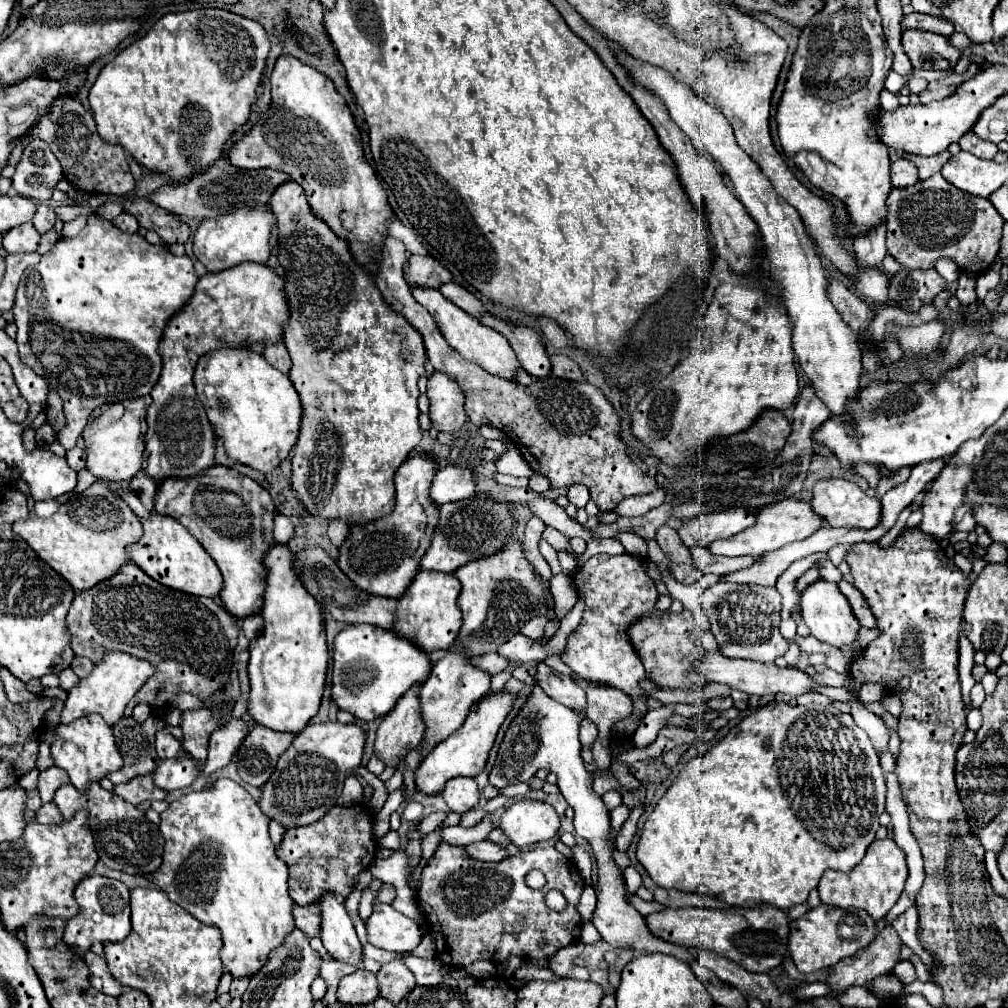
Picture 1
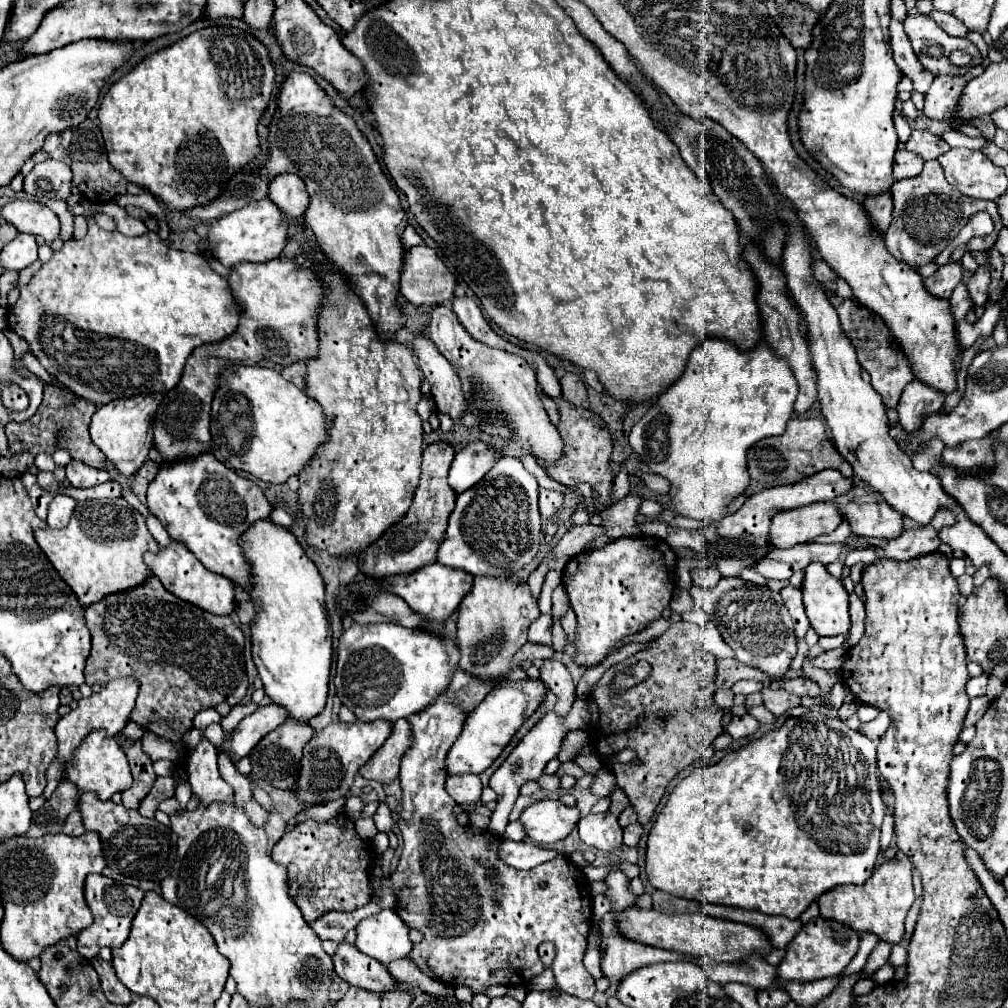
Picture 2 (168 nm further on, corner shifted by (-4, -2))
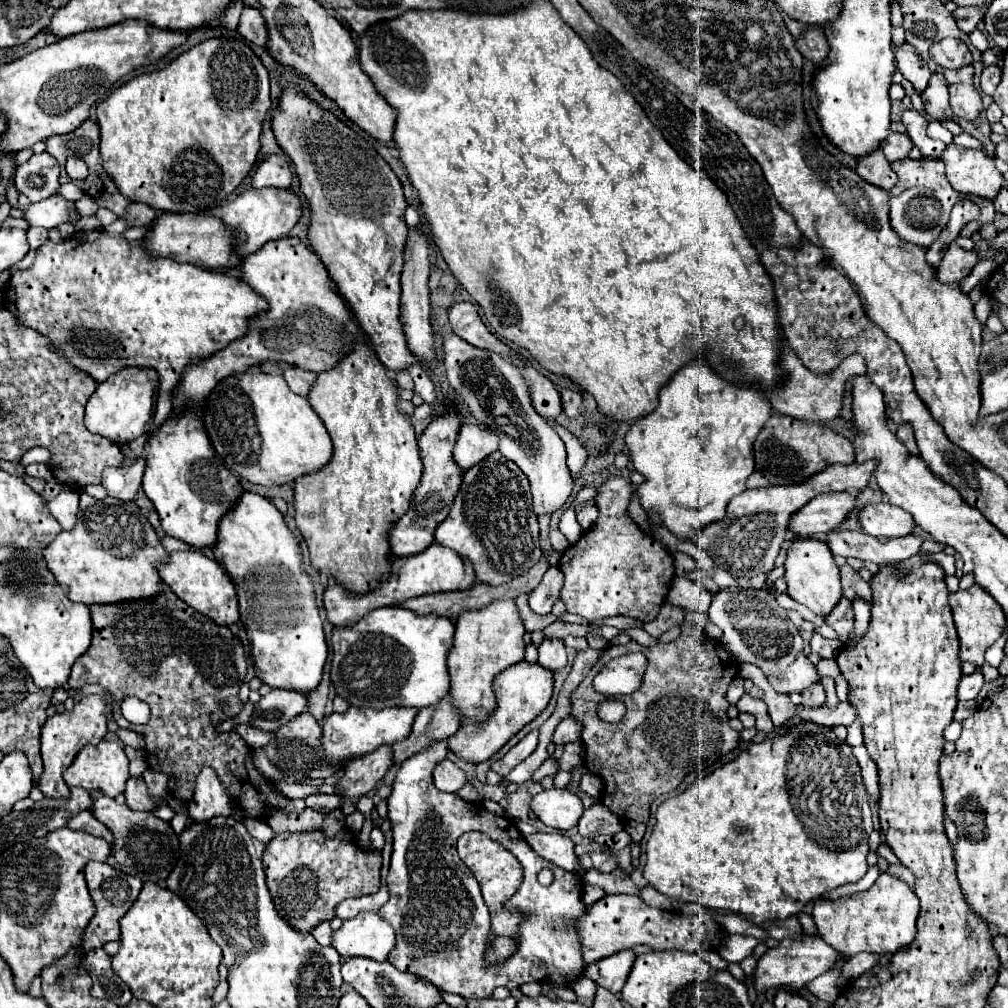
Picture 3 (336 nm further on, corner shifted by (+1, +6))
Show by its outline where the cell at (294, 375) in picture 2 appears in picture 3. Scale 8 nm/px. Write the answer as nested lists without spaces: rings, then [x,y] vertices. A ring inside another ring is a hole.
[[[290,366],[286,372],[284,372],[284,380],[286,384],[290,386],[292,392],[296,392],[298,396],[308,396],[314,380],[316,380],[316,374],[314,372],[306,372],[302,368],[296,368],[296,366]]]

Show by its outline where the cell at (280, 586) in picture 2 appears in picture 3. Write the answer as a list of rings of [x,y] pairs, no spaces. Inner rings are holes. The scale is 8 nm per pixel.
[[[244,492],[236,506],[222,516],[218,522],[218,540],[212,548],[214,558],[224,564],[226,572],[230,574],[238,602],[240,602],[240,620],[246,626],[248,640],[252,640],[252,658],[256,666],[256,676],[270,684],[272,688],[290,688],[300,692],[310,692],[318,686],[322,678],[322,668],[328,658],[328,646],[322,630],[322,618],[318,614],[316,606],[316,594],[314,584],[310,576],[306,574],[302,566],[302,550],[298,546],[298,540],[290,532],[290,528],[284,522],[284,516],[276,510],[276,506],[252,492]]]

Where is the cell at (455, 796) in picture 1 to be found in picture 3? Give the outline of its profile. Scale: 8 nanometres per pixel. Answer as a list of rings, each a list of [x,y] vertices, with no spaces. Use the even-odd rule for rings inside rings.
[[[442,760],[440,764],[436,764],[432,778],[434,778],[434,786],[440,792],[458,792],[468,782],[464,772],[450,760]]]

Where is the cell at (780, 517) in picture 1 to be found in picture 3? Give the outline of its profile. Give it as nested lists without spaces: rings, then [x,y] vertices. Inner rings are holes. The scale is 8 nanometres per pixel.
[[[834,492],[816,496],[796,516],[792,516],[790,530],[802,536],[828,534],[840,528],[840,524],[854,512],[856,498],[848,492]]]

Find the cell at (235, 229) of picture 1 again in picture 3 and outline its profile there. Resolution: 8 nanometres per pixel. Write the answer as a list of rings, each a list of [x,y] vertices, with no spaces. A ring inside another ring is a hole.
[[[250,188],[242,192],[240,196],[226,200],[220,206],[220,218],[226,222],[226,226],[234,232],[244,232],[248,238],[242,242],[238,252],[242,256],[258,252],[266,242],[270,240],[280,240],[290,234],[290,230],[298,224],[302,218],[302,202],[292,190],[282,190],[282,188]]]

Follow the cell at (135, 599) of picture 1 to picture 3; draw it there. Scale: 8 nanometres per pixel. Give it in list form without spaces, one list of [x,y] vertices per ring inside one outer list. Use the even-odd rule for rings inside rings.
[[[164,586],[164,592],[150,600],[134,600],[124,604],[108,604],[108,606],[90,606],[92,622],[94,622],[94,634],[92,644],[86,650],[84,656],[80,656],[70,674],[70,688],[78,690],[86,684],[100,684],[106,688],[114,698],[114,718],[120,728],[136,730],[144,736],[146,742],[146,762],[152,770],[162,772],[168,776],[168,790],[170,796],[182,802],[190,802],[196,788],[196,776],[204,766],[214,768],[216,776],[220,778],[222,786],[226,788],[228,796],[238,802],[242,796],[242,802],[236,804],[248,816],[266,820],[270,812],[302,812],[306,808],[304,800],[288,800],[272,780],[266,780],[252,764],[252,748],[236,734],[236,732],[218,732],[214,726],[222,724],[228,718],[234,718],[242,710],[242,702],[238,698],[238,690],[244,684],[246,676],[246,660],[240,640],[230,632],[228,626],[218,626],[210,618],[202,616],[200,612],[194,612],[186,602],[182,602],[174,592],[170,592],[168,586]],[[194,612],[194,618],[192,618]],[[126,696],[136,696],[144,700],[152,716],[144,726],[130,724],[122,712],[120,702]],[[222,702],[228,702],[228,710],[222,710]]]

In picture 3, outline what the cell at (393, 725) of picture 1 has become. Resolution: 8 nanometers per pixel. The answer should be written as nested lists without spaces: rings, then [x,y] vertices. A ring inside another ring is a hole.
[[[380,746],[372,754],[366,754],[346,764],[344,776],[336,784],[336,794],[344,798],[340,806],[344,816],[350,816],[356,810],[358,798],[374,790],[390,766],[392,766],[390,746]]]

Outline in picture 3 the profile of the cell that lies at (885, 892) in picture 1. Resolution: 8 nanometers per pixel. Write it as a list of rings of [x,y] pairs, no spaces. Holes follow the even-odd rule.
[[[884,872],[866,892],[852,894],[836,902],[816,902],[812,918],[816,922],[820,938],[830,944],[842,958],[852,958],[860,952],[884,956],[894,954],[914,942],[918,910],[920,902],[908,888],[908,884]]]

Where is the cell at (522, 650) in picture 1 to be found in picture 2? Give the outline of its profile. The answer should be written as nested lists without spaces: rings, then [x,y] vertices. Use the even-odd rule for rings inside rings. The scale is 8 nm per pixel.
[[[541,614],[529,628],[527,642],[531,644],[541,644],[541,646],[551,646],[551,616]]]

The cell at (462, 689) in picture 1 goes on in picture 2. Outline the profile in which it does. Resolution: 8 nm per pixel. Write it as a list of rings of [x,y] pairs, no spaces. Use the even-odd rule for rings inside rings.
[[[445,690],[445,692],[441,692],[441,694],[437,696],[437,700],[435,700],[433,704],[429,704],[425,710],[417,712],[417,714],[411,714],[411,716],[407,718],[409,724],[411,724],[411,730],[413,730],[413,744],[411,744],[409,754],[403,756],[403,760],[401,760],[401,772],[399,772],[399,780],[401,780],[401,788],[403,788],[399,828],[401,828],[401,836],[403,836],[403,844],[405,844],[405,846],[403,846],[401,862],[399,862],[399,866],[395,868],[395,872],[391,874],[391,884],[393,884],[395,894],[397,894],[397,914],[399,914],[405,922],[409,922],[411,928],[421,930],[423,936],[425,936],[421,944],[415,944],[415,946],[413,946],[413,952],[409,954],[409,958],[411,958],[427,976],[431,976],[433,980],[439,980],[439,982],[445,982],[445,984],[451,984],[451,986],[459,986],[459,984],[461,984],[461,986],[469,986],[475,994],[481,994],[481,992],[485,990],[485,986],[489,986],[489,984],[527,986],[533,976],[537,976],[539,972],[543,972],[543,970],[547,968],[547,966],[541,962],[539,954],[537,954],[537,946],[539,946],[541,942],[553,942],[557,954],[555,954],[555,960],[553,960],[553,964],[551,964],[551,970],[553,970],[553,974],[555,974],[557,986],[559,986],[563,992],[571,994],[571,996],[589,1000],[589,998],[593,998],[593,994],[595,994],[595,980],[593,980],[593,976],[591,976],[591,974],[585,970],[585,966],[583,966],[583,954],[585,954],[585,950],[587,950],[587,934],[589,934],[589,930],[591,930],[593,912],[591,912],[591,906],[589,906],[589,900],[591,900],[591,896],[589,896],[589,880],[587,880],[587,876],[583,874],[583,870],[581,870],[579,866],[575,866],[575,864],[573,864],[567,856],[563,856],[563,854],[561,854],[561,856],[557,854],[553,860],[549,860],[549,862],[545,862],[545,864],[541,864],[541,866],[535,866],[535,868],[531,868],[531,870],[515,870],[515,868],[509,868],[507,864],[503,864],[503,860],[497,860],[497,852],[495,852],[495,850],[497,850],[499,840],[497,840],[493,834],[489,834],[487,830],[471,828],[471,826],[459,828],[457,822],[455,822],[455,816],[453,816],[453,806],[455,806],[455,802],[453,802],[453,798],[451,798],[451,796],[447,794],[447,790],[445,790],[447,772],[445,772],[443,768],[445,768],[445,756],[447,756],[449,748],[453,746],[453,742],[459,738],[459,734],[461,734],[461,730],[463,730],[463,722],[465,722],[465,718],[467,718],[467,714],[465,714],[465,710],[463,710],[461,706],[463,706],[463,704],[457,702],[457,700],[449,694],[449,690]],[[491,868],[495,870],[495,876],[489,876],[489,874],[487,874],[487,870],[491,870]],[[539,882],[545,882],[547,886],[541,888]]]

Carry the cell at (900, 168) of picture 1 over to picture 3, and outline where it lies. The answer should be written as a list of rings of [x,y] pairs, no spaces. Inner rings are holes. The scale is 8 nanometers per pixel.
[[[890,132],[890,134],[882,140],[882,144],[880,144],[880,148],[884,150],[888,162],[896,162],[896,160],[900,160],[900,158],[906,158],[912,146],[914,146],[912,140],[910,140],[906,134],[898,134],[898,132]]]

